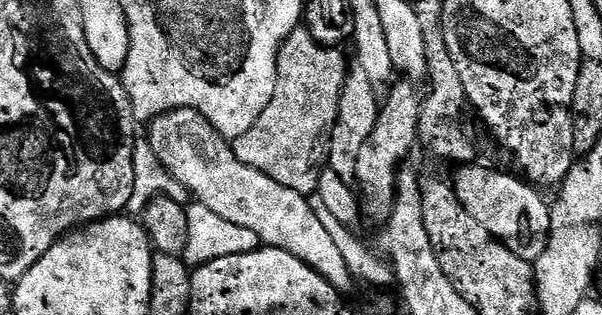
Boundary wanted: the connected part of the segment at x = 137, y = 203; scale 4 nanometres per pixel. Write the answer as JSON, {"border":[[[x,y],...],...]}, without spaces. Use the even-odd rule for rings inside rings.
{"border":[[[139,139],[136,140],[133,151],[133,195],[129,206],[130,212],[135,215],[142,214],[143,208],[154,197],[169,197],[175,203],[181,203],[186,207],[189,219],[189,243],[185,243],[185,251],[181,256],[188,266],[198,267],[213,259],[225,259],[225,255],[245,255],[260,248],[261,243],[255,232],[248,231],[246,227],[237,227],[237,223],[229,223],[229,219],[221,219],[221,215],[209,211],[209,207],[192,203],[190,191],[181,183],[177,183],[177,179],[173,179],[173,175],[163,166],[161,159],[157,159],[150,140]]]}

